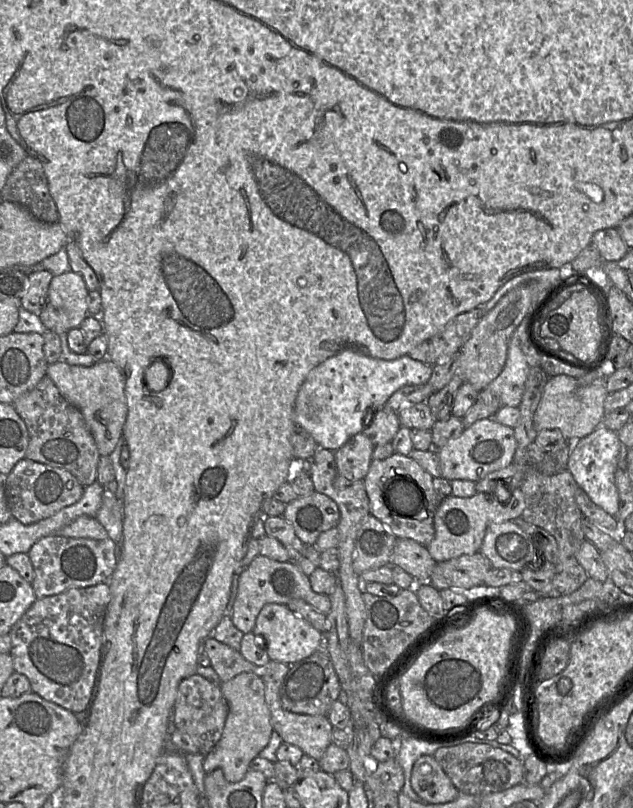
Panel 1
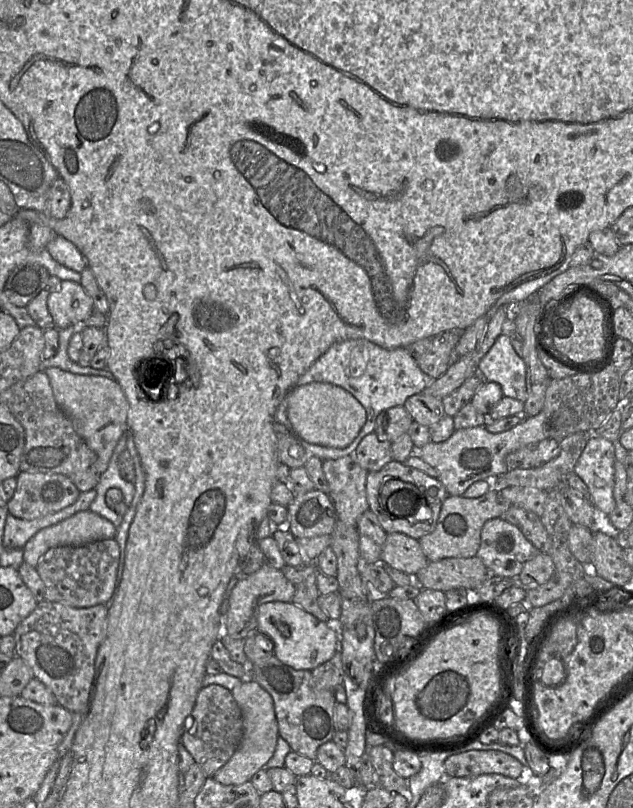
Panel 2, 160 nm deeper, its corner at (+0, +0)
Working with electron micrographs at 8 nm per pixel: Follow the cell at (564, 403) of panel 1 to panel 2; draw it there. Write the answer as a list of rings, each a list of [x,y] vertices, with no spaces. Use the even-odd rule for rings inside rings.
[[[541,411],[533,417],[525,417],[512,429],[501,433],[490,433],[485,426],[455,430],[443,442],[428,442],[415,452],[438,472],[438,479],[449,496],[462,496],[474,482],[494,480],[508,471],[506,456],[526,445],[538,444],[549,438],[549,427],[545,414]]]

